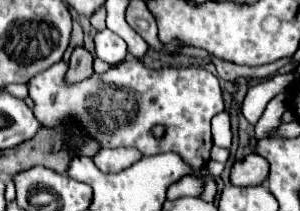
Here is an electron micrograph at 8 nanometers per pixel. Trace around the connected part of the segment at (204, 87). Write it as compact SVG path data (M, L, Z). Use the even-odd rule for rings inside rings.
M139 58L123 60L117 66L111 66L107 72L99 74L99 78L91 78L81 84L69 84L65 80L67 62L57 62L37 78L29 80L29 98L33 100L35 118L45 128L59 128L67 122L73 122L85 130L101 148L117 148L117 146L135 146L143 152L143 156L155 156L161 152L175 152L189 164L193 170L201 170L209 162L209 152L213 146L211 140L211 118L223 110L223 96L217 76L213 76L205 68L147 68ZM157 124L165 124L167 132L161 138L153 136L153 128Z

